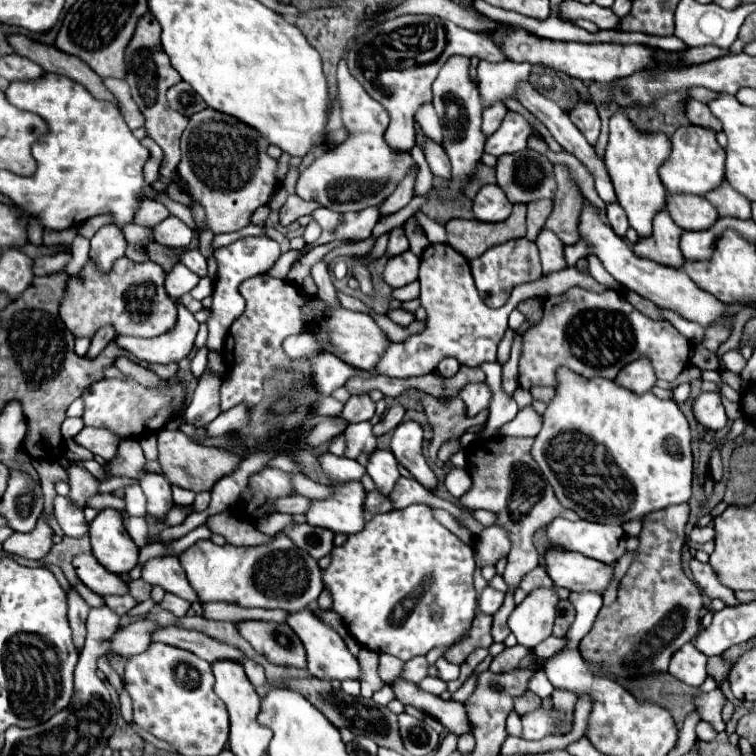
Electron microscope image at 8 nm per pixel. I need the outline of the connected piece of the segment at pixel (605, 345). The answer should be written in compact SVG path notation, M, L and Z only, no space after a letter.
M581 287L569 289L565 295L547 297L543 301L543 319L539 325L523 333L519 357L519 385L531 389L535 385L557 387L557 369L567 367L573 373L593 379L615 379L617 373L637 359L649 359L655 375L673 381L689 363L691 343L667 321L653 321L639 313L625 295L617 291L589 293Z

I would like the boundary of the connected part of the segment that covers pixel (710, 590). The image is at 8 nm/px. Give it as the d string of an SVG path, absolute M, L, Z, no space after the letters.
M697 559L691 561L691 573L693 573L693 581L695 585L707 595L707 597L719 597L725 601L727 607L737 607L739 601L735 599L735 593L725 589L725 585L719 583L717 575L713 575L713 569L709 567L709 563L699 563Z

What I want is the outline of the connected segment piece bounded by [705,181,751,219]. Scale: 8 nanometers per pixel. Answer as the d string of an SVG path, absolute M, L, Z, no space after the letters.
M721 183L715 191L709 191L705 199L719 211L719 217L739 217L749 219L751 217L751 203L743 195L737 195L729 183Z

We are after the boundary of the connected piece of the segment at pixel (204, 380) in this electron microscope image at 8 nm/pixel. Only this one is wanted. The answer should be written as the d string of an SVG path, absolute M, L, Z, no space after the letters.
M209 371L203 373L203 377L199 379L199 385L193 393L191 405L183 411L185 423L189 423L193 427L205 427L221 413L219 395L217 395L219 385L221 385L221 381L213 379L213 375L209 375Z

